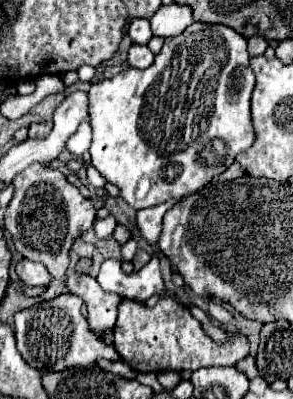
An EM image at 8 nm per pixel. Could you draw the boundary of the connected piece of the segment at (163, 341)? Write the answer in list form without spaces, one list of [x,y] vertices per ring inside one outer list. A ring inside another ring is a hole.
[[[173,296],[161,298],[153,308],[133,300],[121,300],[113,336],[121,360],[141,372],[181,372],[203,366],[235,366],[249,354],[249,338],[245,334],[239,332],[239,340],[215,342],[203,332],[201,322]]]

